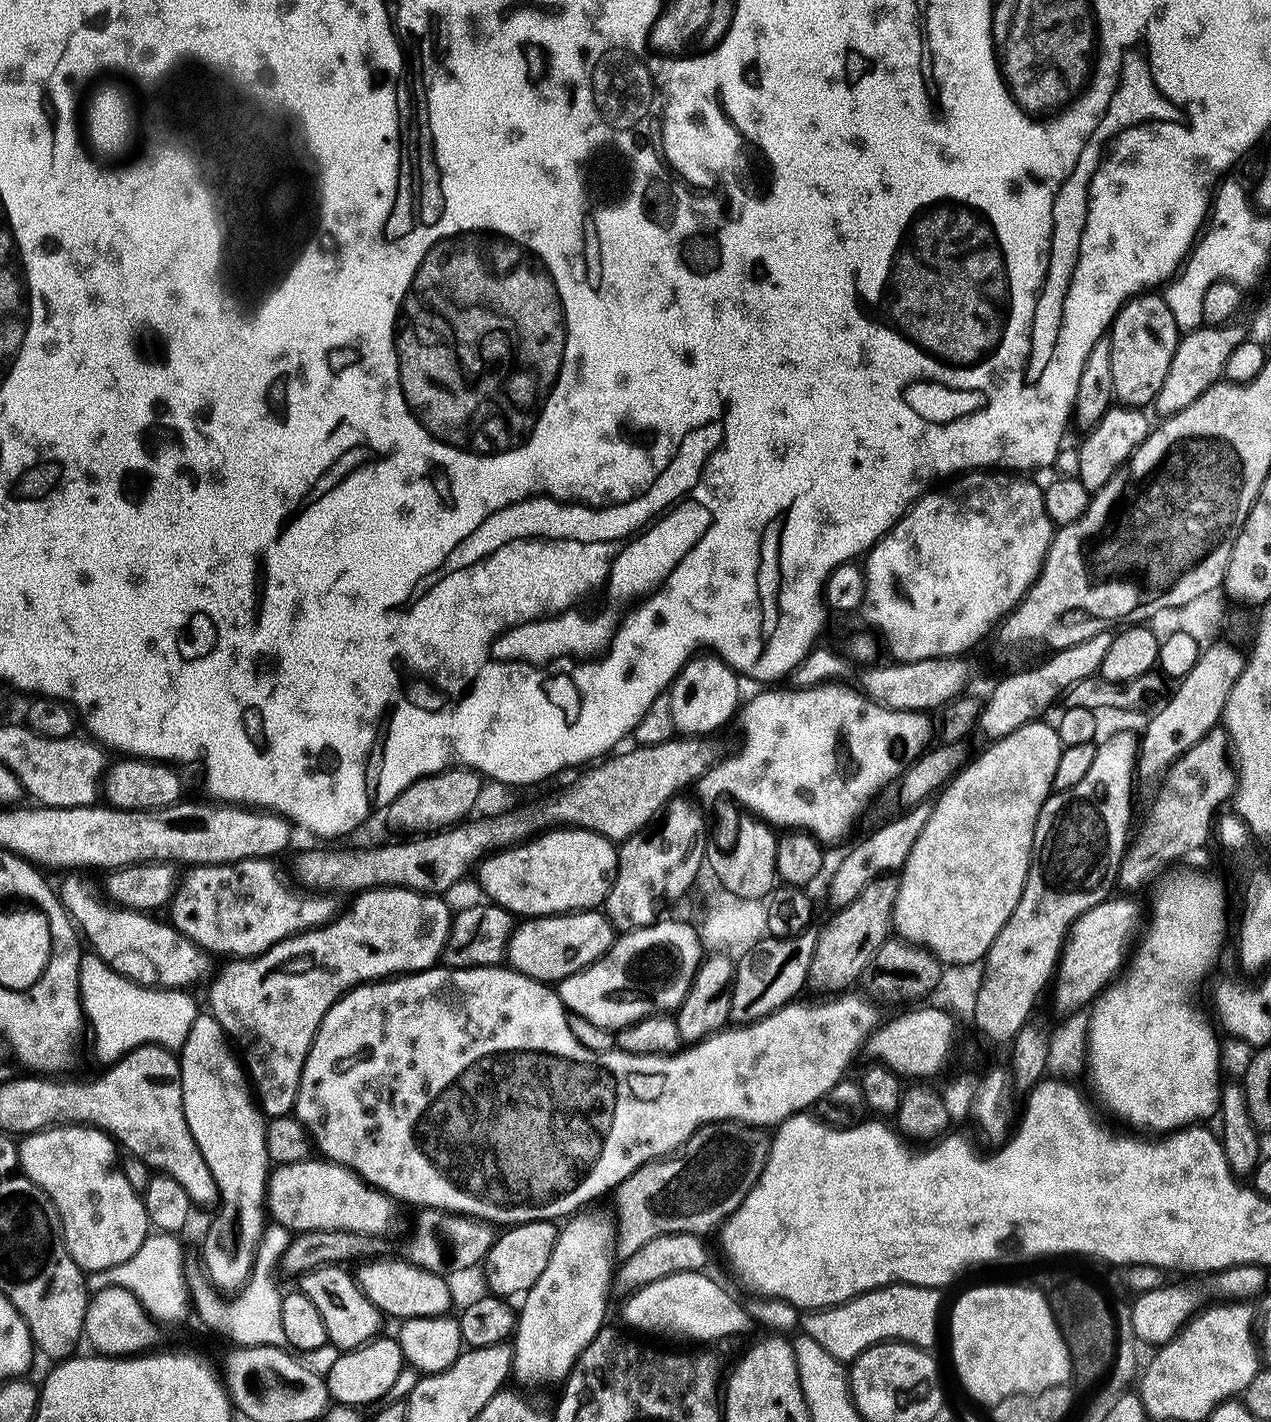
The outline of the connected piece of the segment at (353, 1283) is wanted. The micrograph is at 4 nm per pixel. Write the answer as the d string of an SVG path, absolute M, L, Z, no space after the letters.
M340 1266L316 1268L299 1277L298 1288L304 1295L318 1306L318 1314L322 1314L322 1322L326 1322L328 1338L333 1348L339 1348L341 1353L353 1352L355 1348L363 1348L381 1335L380 1327L386 1323L384 1313L370 1302L363 1287L348 1272Z

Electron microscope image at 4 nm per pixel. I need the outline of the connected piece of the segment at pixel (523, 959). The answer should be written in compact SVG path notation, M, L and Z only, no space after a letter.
M589 910L566 916L528 918L517 927L508 947L507 963L515 972L522 973L549 986L586 970L601 960L616 943L617 929L600 910Z

